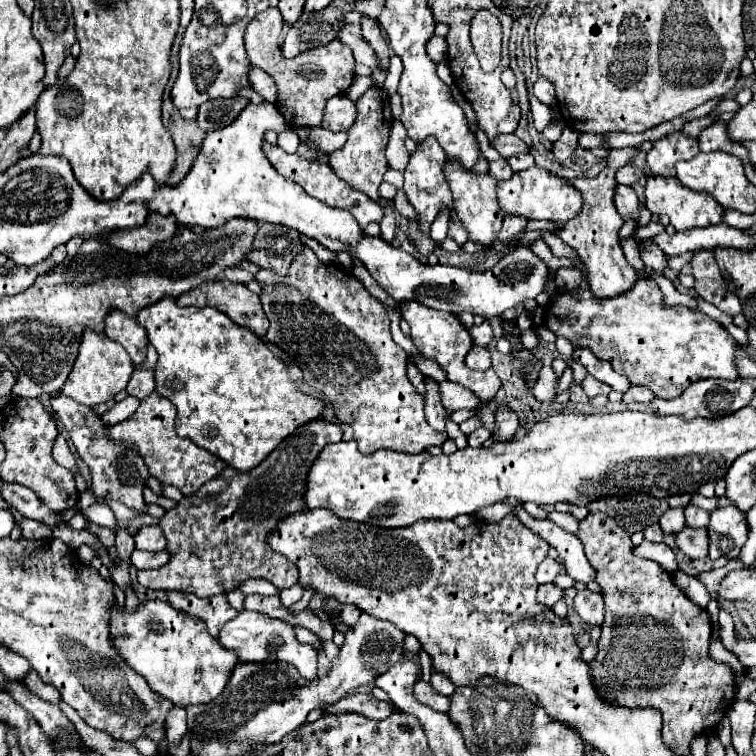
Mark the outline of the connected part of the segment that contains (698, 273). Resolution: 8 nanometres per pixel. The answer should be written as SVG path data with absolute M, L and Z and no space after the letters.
M701 251L693 257L693 277L695 277L695 289L697 293L713 303L717 309L721 309L727 315L741 313L741 303L735 291L729 289L729 281L723 277L721 269L717 267L713 251Z

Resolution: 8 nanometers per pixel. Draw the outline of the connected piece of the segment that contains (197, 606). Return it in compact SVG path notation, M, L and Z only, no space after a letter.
M169 591L167 593L167 601L175 609L179 609L183 613L187 613L191 617L197 617L197 619L203 619L205 625L209 627L209 633L213 637L219 637L223 625L239 615L239 611L229 605L229 601L227 601L225 595L199 599L199 597L193 597L193 593Z

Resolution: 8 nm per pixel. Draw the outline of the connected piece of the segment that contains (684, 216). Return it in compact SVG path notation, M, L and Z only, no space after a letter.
M649 175L647 187L645 187L645 197L647 197L647 201L645 201L647 209L655 215L667 215L671 219L671 225L675 227L675 231L717 225L723 221L725 209L721 209L721 205L717 205L717 201L713 201L713 197L709 197L707 193L697 193L697 191L681 185L681 181L675 177L665 179L665 177L657 177L657 175Z

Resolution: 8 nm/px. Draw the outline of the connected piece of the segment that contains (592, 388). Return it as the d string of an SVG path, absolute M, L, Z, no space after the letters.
M587 375L581 383L583 391L589 395L589 393L611 393L611 387L607 383L599 383L597 379L591 379L591 375Z

